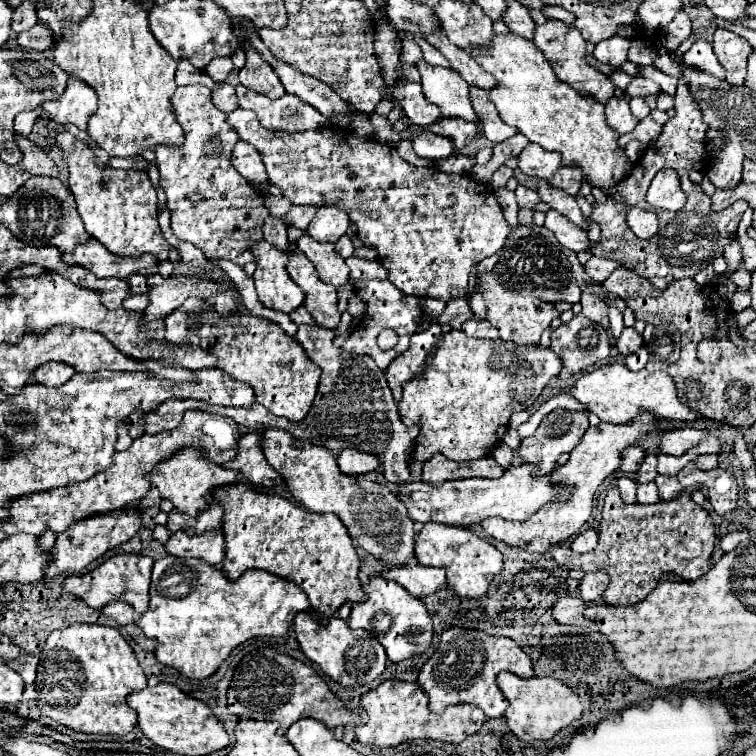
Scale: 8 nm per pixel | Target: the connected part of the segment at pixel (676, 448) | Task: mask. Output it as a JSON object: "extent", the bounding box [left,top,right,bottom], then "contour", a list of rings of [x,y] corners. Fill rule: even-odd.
{"extent":[660,427,708,455],"contour":[[[684,427],[670,431],[662,437],[660,441],[660,451],[668,455],[682,455],[688,449],[692,449],[700,439],[708,437],[708,429],[698,429],[698,427]]]}

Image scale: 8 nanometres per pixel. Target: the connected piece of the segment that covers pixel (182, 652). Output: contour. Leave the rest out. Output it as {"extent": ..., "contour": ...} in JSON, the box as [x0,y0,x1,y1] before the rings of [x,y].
{"extent":[136,555,309,679],"contour":[[[166,555],[154,563],[150,607],[136,623],[146,637],[158,641],[154,655],[160,663],[192,679],[206,679],[234,647],[252,637],[280,637],[288,633],[295,615],[309,607],[300,587],[264,569],[248,569],[240,579],[230,581],[218,567],[202,559]]]}

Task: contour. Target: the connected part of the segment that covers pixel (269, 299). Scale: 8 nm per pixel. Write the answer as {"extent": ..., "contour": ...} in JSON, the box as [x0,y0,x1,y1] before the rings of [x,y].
{"extent":[250,241,304,313],"contour":[[[266,241],[254,243],[250,251],[256,257],[256,273],[252,277],[262,305],[284,313],[300,307],[304,301],[304,291],[300,291],[300,287],[292,283],[286,271],[288,253],[274,249]]]}

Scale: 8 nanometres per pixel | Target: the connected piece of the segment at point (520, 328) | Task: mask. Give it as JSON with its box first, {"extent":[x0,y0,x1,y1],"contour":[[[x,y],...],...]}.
{"extent":[480,271,558,345],"contour":[[[486,271],[480,277],[480,285],[482,285],[484,299],[486,299],[486,309],[488,309],[486,319],[500,331],[500,339],[504,339],[504,341],[514,341],[520,345],[536,345],[536,343],[540,343],[542,331],[552,323],[554,317],[558,317],[552,303],[544,303],[544,301],[532,299],[532,297],[520,297],[518,293],[510,293],[508,289],[504,291],[504,287],[498,283],[494,271]]]}

